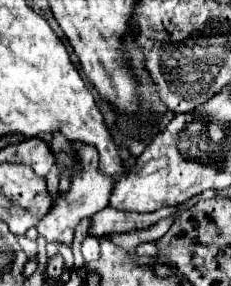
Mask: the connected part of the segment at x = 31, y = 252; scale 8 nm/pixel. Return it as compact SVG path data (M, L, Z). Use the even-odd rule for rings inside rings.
M21 235L21 237L19 237L19 245L23 247L27 259L29 259L29 261L35 261L35 257L37 257L37 243L31 241L31 239L27 239L25 235Z

